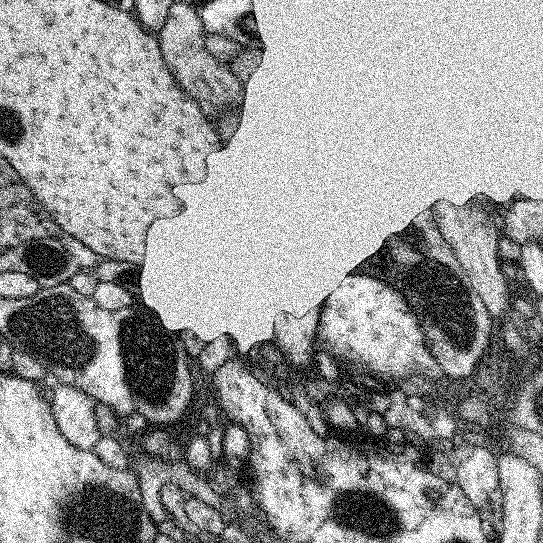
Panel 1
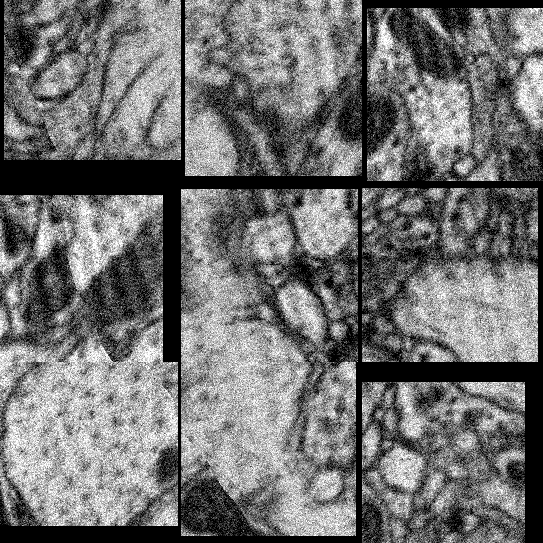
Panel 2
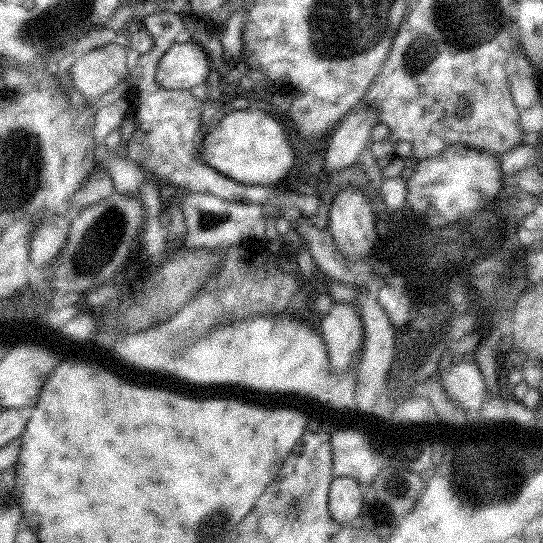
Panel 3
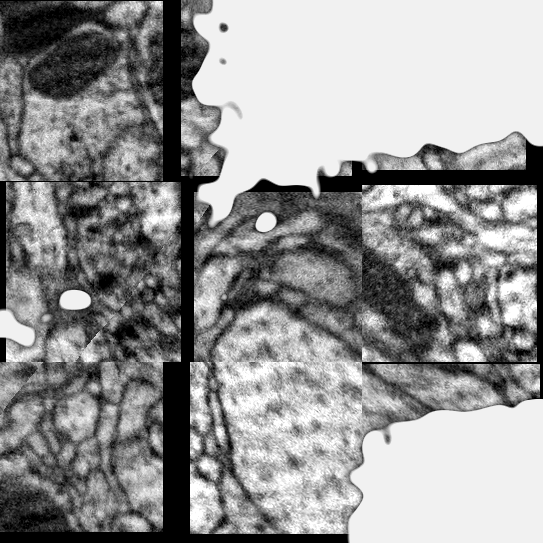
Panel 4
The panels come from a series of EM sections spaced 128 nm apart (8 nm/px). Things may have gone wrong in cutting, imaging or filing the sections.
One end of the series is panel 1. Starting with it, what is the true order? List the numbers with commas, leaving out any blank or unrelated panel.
1, 3, 4, 2

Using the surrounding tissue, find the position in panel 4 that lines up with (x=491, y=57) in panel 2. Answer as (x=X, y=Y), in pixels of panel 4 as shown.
(x=0, y=67)

